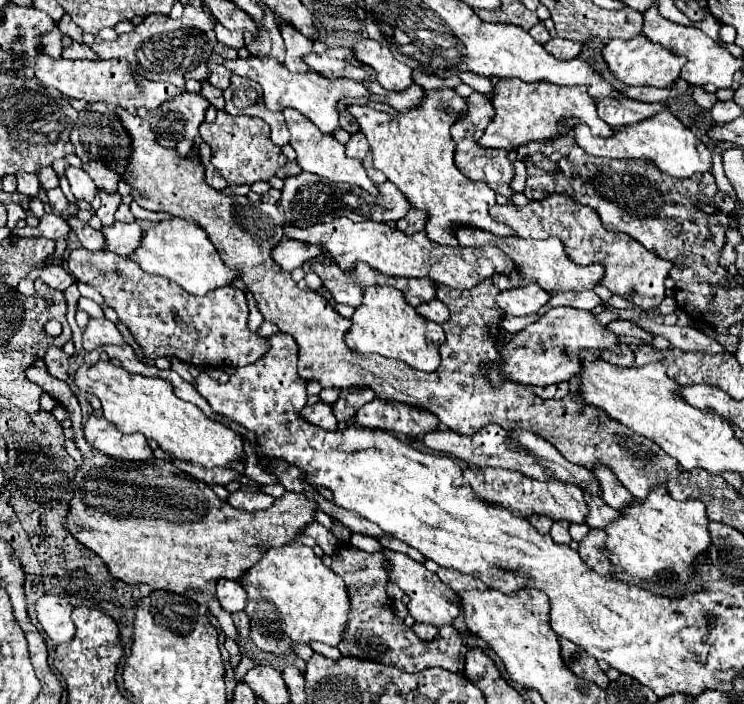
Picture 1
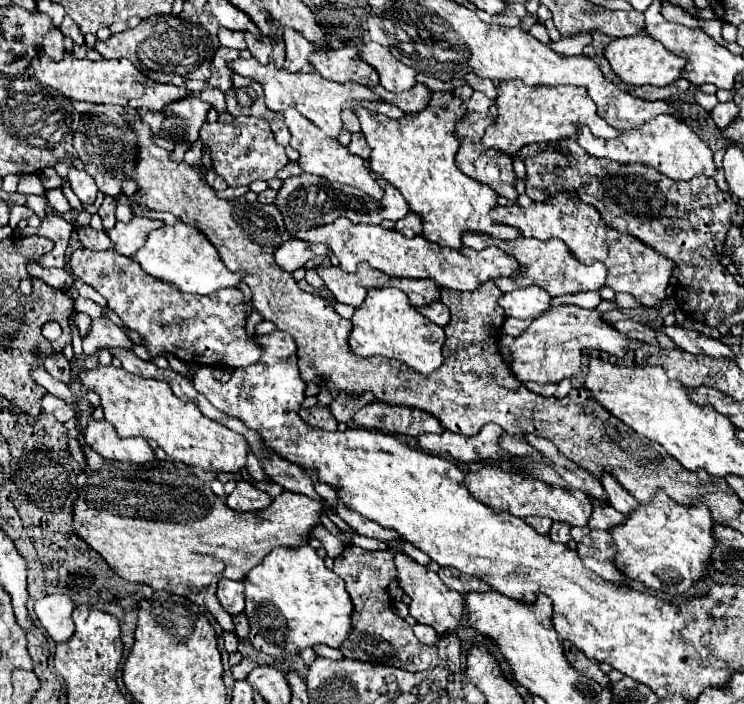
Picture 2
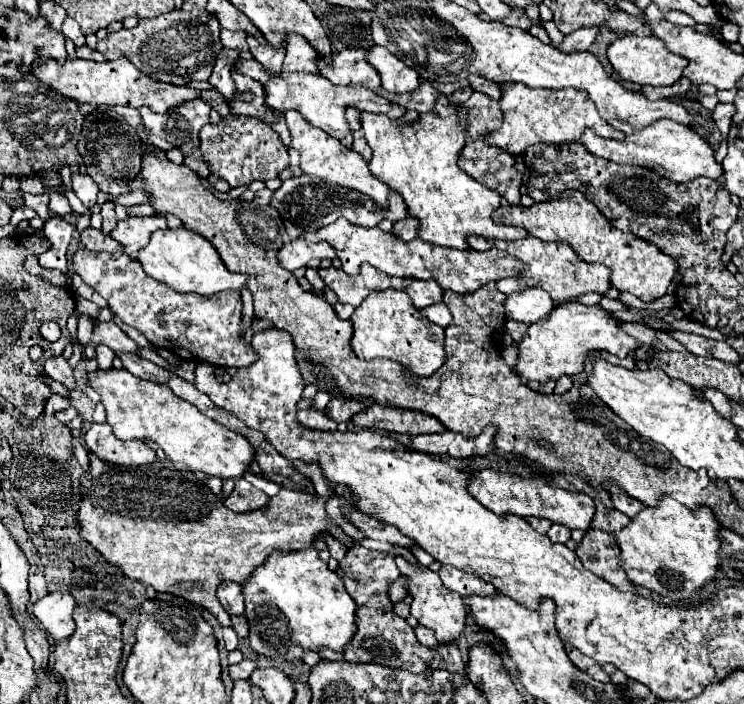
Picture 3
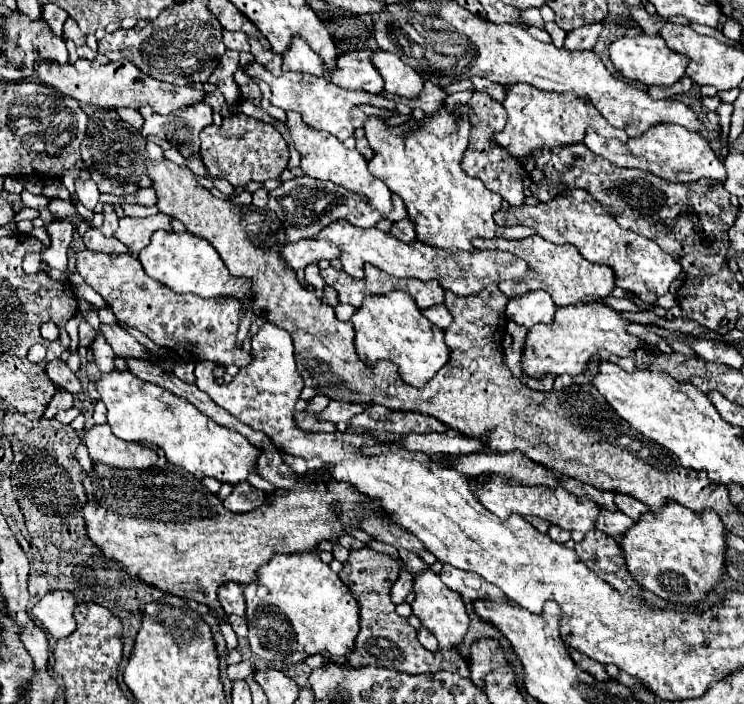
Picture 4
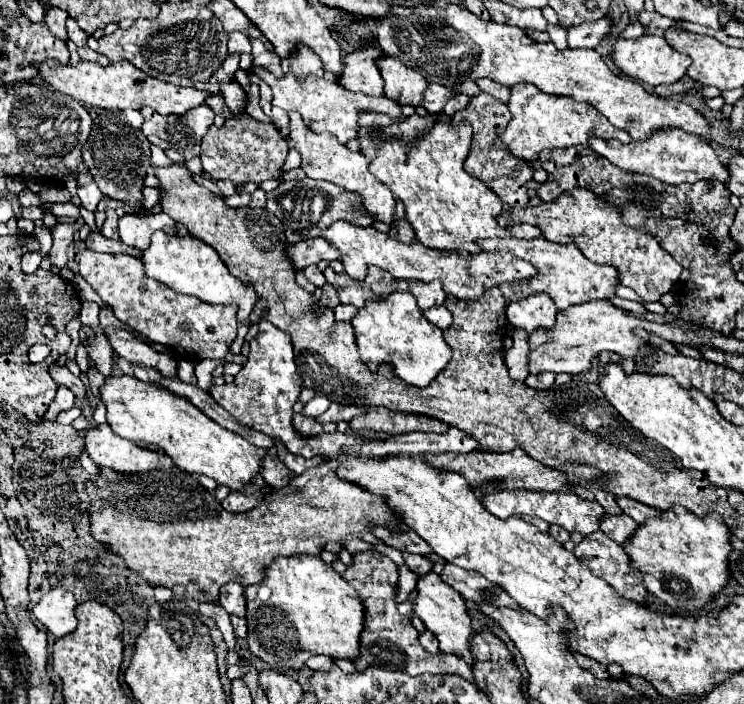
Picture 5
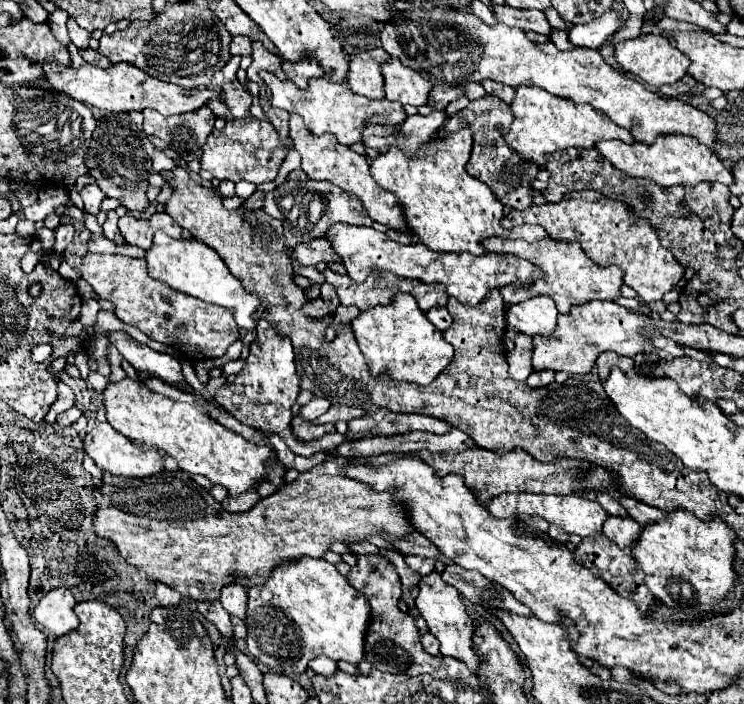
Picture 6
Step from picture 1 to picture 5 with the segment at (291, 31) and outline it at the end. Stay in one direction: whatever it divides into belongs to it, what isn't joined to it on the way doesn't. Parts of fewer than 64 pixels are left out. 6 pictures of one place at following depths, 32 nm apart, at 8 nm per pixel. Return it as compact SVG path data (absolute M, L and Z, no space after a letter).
M302 46L300 52L296 52L292 58L284 58L282 60L282 70L288 74L292 72L300 82L304 82L308 78L308 74L314 74L314 76L322 76L324 70L322 70L322 62L316 54L312 54L308 48Z

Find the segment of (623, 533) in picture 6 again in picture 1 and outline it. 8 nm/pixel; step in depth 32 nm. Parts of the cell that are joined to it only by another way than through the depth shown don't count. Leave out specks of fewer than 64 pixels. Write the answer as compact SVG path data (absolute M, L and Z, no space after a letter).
M584 492L584 496L586 496L586 502L590 506L590 514L586 518L586 524L590 528L606 528L608 524L616 522L622 516L618 510L610 508L602 498L592 496L592 494L586 494L586 492Z

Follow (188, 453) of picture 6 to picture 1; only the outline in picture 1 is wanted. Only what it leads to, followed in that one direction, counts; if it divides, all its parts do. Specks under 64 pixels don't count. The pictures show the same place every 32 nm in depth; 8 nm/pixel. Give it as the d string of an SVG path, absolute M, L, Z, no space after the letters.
M98 362L96 366L82 364L74 382L80 390L100 398L104 418L116 424L120 432L140 432L148 440L156 440L156 444L172 458L196 462L208 470L230 468L238 462L244 464L244 438L228 426L206 418L198 406L174 396L172 384L162 378L144 378L140 374L130 374L112 362Z

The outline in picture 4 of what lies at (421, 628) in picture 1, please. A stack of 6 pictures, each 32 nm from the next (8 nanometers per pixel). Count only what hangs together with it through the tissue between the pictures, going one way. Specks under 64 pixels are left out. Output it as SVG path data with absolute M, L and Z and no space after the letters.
M422 628L422 630L418 630L418 640L420 640L420 644L424 646L424 648L428 648L428 650L438 650L438 640L434 638L434 634L430 632L430 630L426 630L426 628Z

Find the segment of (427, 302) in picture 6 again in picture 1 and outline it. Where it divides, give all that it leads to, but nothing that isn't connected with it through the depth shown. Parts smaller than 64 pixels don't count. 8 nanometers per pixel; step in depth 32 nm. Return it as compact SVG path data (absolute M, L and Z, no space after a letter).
M396 278L396 288L406 296L410 306L418 306L436 298L436 284L428 278Z

